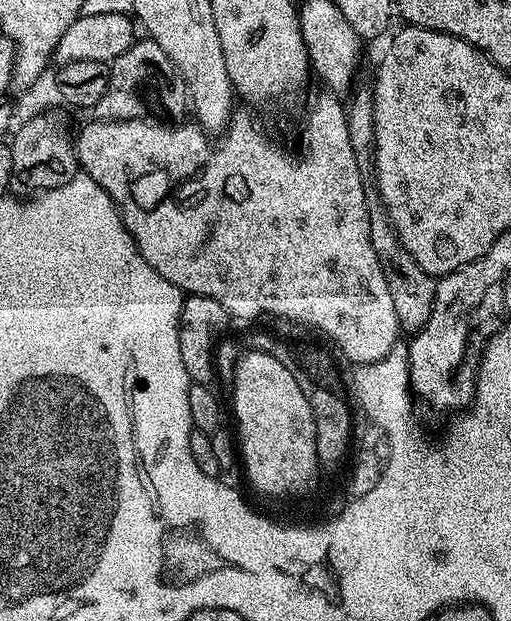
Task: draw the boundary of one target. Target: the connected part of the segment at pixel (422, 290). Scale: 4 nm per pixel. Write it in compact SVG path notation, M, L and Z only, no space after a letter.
M367 187L366 205L370 215L372 250L376 250L376 258L382 260L384 278L388 278L388 290L392 294L392 302L396 302L396 318L398 319L399 329L403 333L413 334L419 332L426 325L432 314L438 280L426 273L412 258L412 254L408 254L408 250L402 244L402 239L398 236L395 221L392 219L391 213L390 216L386 213L381 198L383 199L377 187Z

